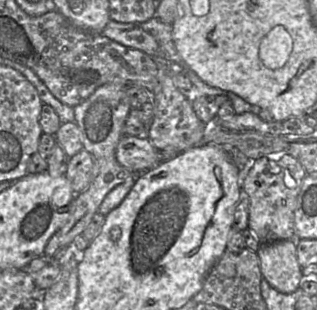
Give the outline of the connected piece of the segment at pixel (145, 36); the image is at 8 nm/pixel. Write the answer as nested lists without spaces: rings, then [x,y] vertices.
[[[156,16],[143,23],[120,23],[110,19],[102,34],[128,48],[140,50],[151,57],[163,57],[192,71],[175,47],[172,25],[163,23]]]

